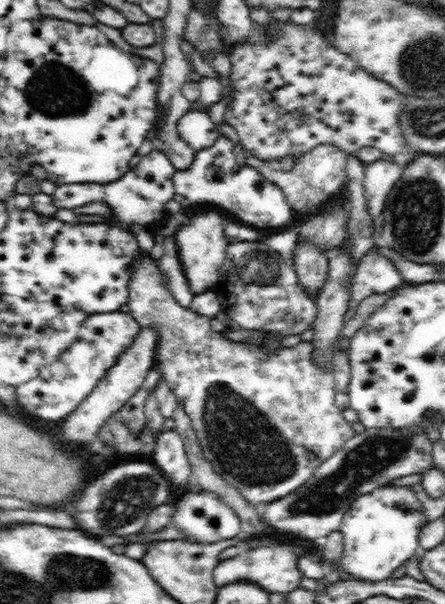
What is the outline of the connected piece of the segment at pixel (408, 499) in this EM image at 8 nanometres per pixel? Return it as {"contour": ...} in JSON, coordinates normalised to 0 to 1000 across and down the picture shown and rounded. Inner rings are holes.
{"contour":[[[863,801],[800,825],[764,869],[773,921],[764,937],[800,960],[827,964],[879,959],[879,947],[906,935],[942,909],[942,886],[962,868],[953,836],[921,805]]]}

